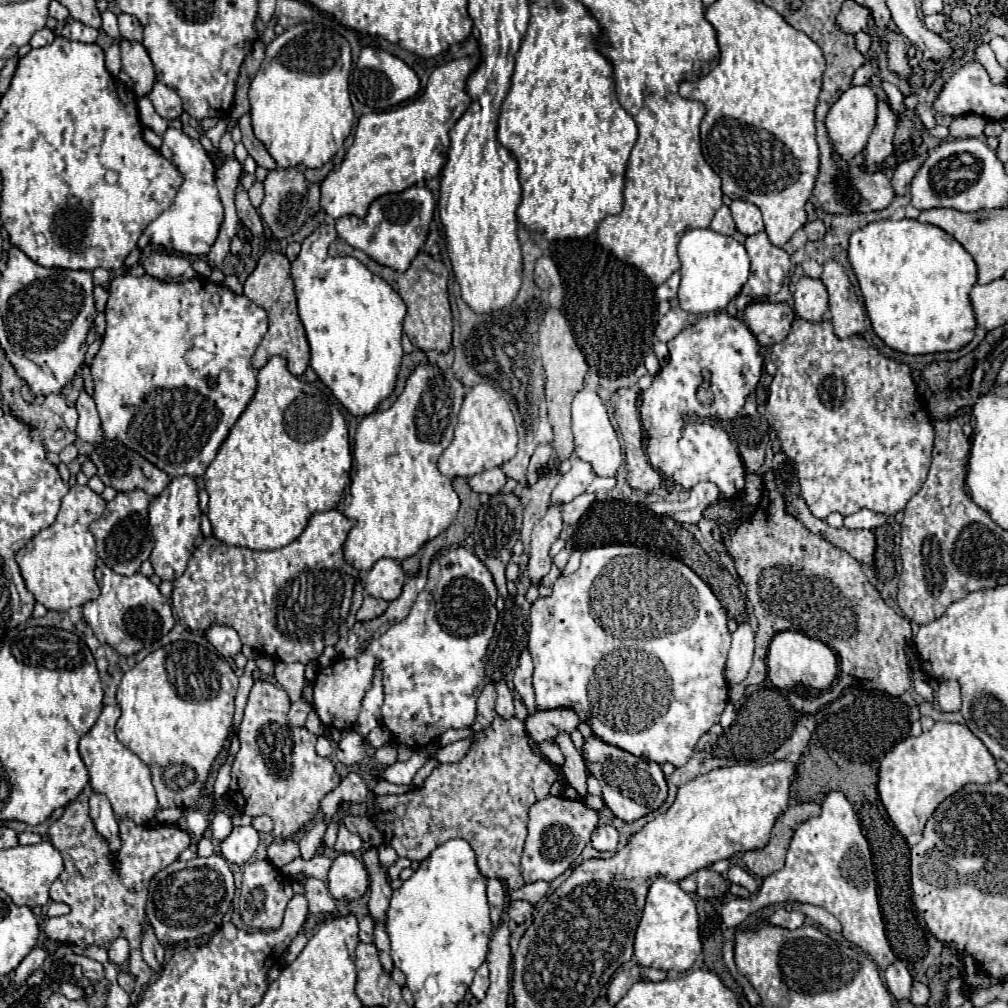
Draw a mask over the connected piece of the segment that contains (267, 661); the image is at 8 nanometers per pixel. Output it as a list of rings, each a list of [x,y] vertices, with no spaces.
[[[263,654],[256,659],[257,668],[265,675],[273,675],[275,668],[275,661],[270,656]]]

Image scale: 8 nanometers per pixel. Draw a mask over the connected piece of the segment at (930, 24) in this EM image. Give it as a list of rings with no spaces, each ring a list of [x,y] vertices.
[[[931,14],[931,16],[925,16],[923,22],[925,22],[925,26],[927,26],[931,32],[935,32],[935,34],[939,34],[939,36],[943,36],[943,38],[955,38],[953,32],[947,30],[945,16],[943,16],[943,14]]]

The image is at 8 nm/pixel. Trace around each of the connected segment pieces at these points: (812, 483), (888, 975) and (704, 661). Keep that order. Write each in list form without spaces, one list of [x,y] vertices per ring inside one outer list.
[[[795,318],[789,336],[771,348],[771,360],[777,366],[777,374],[773,376],[773,382],[769,386],[769,398],[765,404],[765,418],[771,424],[771,428],[777,432],[777,438],[781,442],[781,450],[797,466],[799,484],[801,484],[801,498],[807,502],[813,516],[827,518],[831,512],[839,512],[843,516],[849,516],[849,514],[855,514],[863,508],[873,510],[873,512],[881,512],[881,514],[897,514],[897,512],[905,510],[909,498],[915,496],[921,490],[923,482],[927,480],[927,472],[929,472],[929,464],[931,464],[931,448],[933,448],[933,424],[929,420],[931,419],[929,414],[925,413],[927,410],[924,408],[924,402],[917,400],[917,387],[913,382],[911,368],[907,364],[899,364],[895,360],[881,356],[875,348],[871,348],[865,342],[865,338],[857,336],[857,338],[839,340],[833,334],[833,326],[829,320],[821,320],[821,322],[811,324],[801,318]]]
[[[895,962],[885,970],[885,982],[895,1000],[909,1000],[913,978],[903,962]]]
[[[615,544],[615,546],[599,546],[599,548],[587,548],[581,556],[581,566],[569,576],[561,576],[553,584],[553,594],[547,598],[537,598],[531,604],[531,630],[529,630],[529,654],[535,664],[533,672],[533,690],[537,698],[539,710],[555,710],[555,708],[571,708],[577,712],[577,716],[587,722],[593,730],[593,734],[625,752],[631,752],[633,756],[653,760],[657,764],[671,762],[677,768],[683,766],[695,750],[697,740],[719,722],[721,712],[727,706],[727,682],[725,682],[725,660],[731,646],[731,634],[727,628],[729,616],[727,610],[721,606],[719,598],[711,592],[711,588],[681,560],[667,558],[661,554],[655,554],[647,548],[631,546],[631,544]]]

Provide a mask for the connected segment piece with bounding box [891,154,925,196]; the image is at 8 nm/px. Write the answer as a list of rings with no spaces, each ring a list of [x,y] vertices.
[[[925,154],[917,156],[917,158],[911,158],[911,160],[903,160],[903,162],[897,164],[893,180],[891,180],[895,194],[903,196],[903,194],[909,192],[909,182],[913,180],[913,174],[917,172],[917,166],[921,166],[921,158],[925,158]]]

